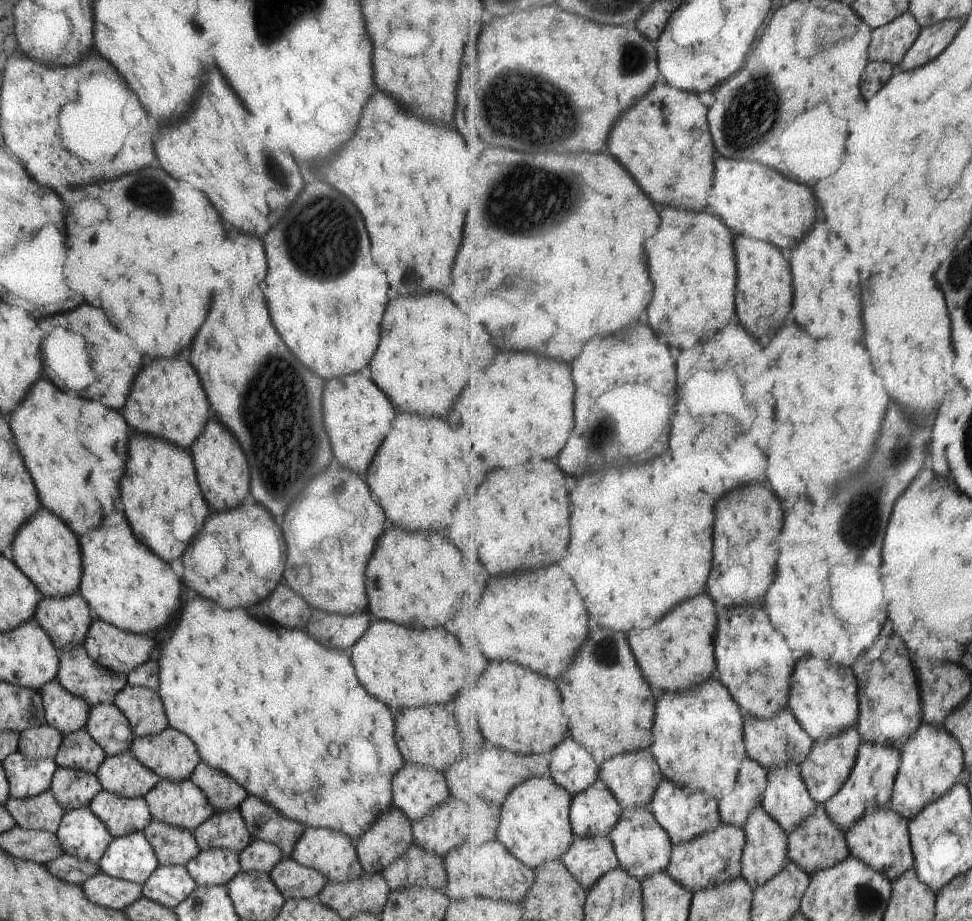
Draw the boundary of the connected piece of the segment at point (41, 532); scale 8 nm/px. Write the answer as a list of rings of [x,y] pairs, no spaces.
[[[39,510],[21,526],[10,544],[8,557],[15,566],[36,586],[41,596],[63,598],[74,595],[82,575],[81,551],[75,536],[51,512]]]

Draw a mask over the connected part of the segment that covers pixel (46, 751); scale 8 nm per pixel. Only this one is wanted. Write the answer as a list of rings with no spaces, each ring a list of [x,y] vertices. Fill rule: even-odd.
[[[43,723],[18,734],[17,751],[30,759],[53,760],[61,739],[62,734],[57,729]]]

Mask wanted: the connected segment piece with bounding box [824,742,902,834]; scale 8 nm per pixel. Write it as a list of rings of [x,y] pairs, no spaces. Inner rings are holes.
[[[862,742],[856,765],[852,770],[852,776],[848,778],[844,788],[824,804],[827,814],[832,818],[832,822],[836,823],[847,834],[848,830],[866,815],[890,807],[901,763],[901,751],[889,747],[887,744],[881,746],[875,743]]]

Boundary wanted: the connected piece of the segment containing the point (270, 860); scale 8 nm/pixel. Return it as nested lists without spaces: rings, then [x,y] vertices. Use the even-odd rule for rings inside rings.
[[[252,839],[238,852],[241,871],[269,872],[282,857],[274,844]]]

